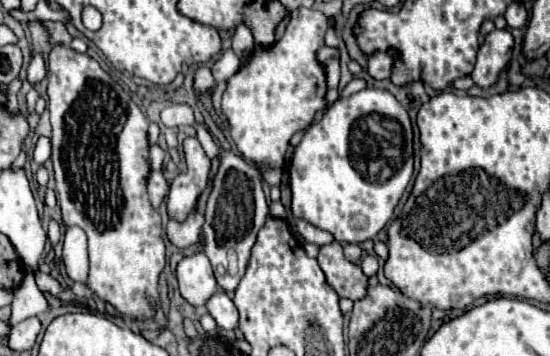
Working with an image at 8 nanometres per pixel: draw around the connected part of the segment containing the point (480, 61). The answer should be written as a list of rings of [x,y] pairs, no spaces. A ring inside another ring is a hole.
[[[493,30],[491,34],[487,34],[470,74],[474,84],[481,88],[495,84],[499,72],[511,60],[511,48],[513,48],[513,36],[509,30]]]

